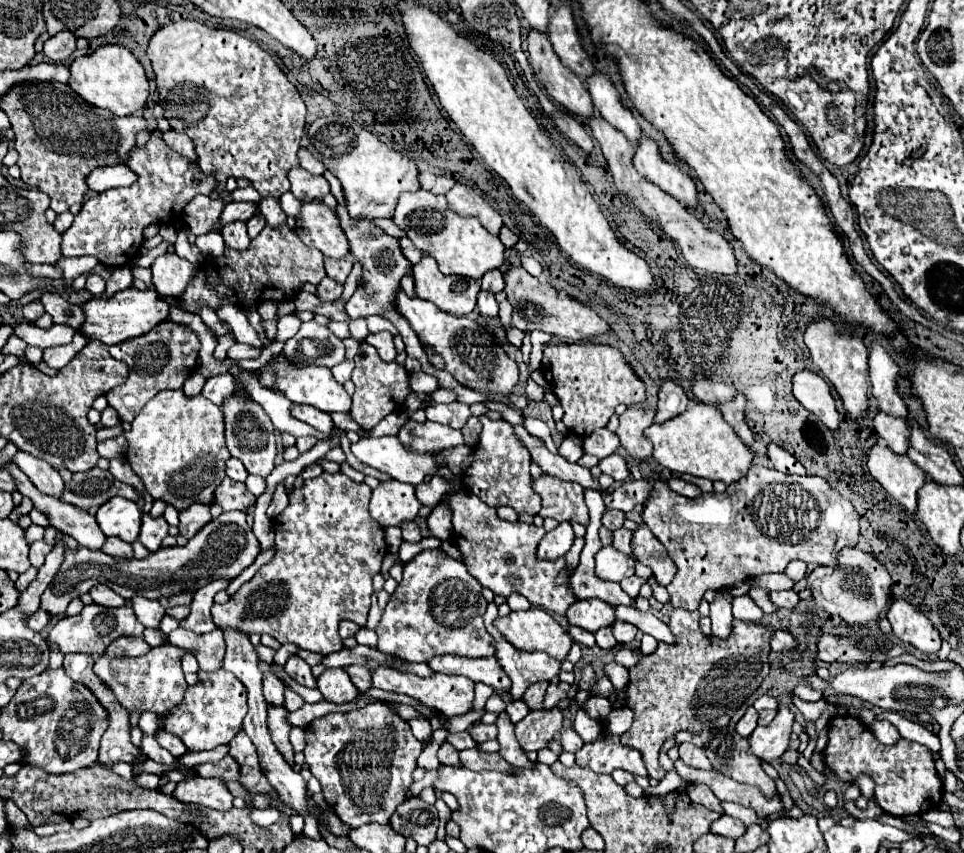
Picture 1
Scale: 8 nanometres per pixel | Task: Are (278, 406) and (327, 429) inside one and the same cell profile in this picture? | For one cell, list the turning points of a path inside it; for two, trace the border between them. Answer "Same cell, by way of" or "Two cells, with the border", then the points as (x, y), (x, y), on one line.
Two cells, with the border (292, 404), (290, 414), (294, 418), (312, 425), (323, 435), (333, 434)

